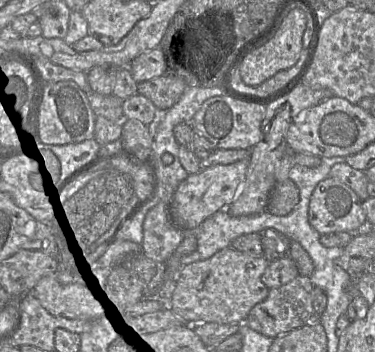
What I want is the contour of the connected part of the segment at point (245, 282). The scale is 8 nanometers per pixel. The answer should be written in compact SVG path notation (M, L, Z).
M232 246L206 260L183 266L172 293L172 310L189 325L201 323L242 324L251 309L264 301L270 289L262 282L269 261L264 256L251 256Z

